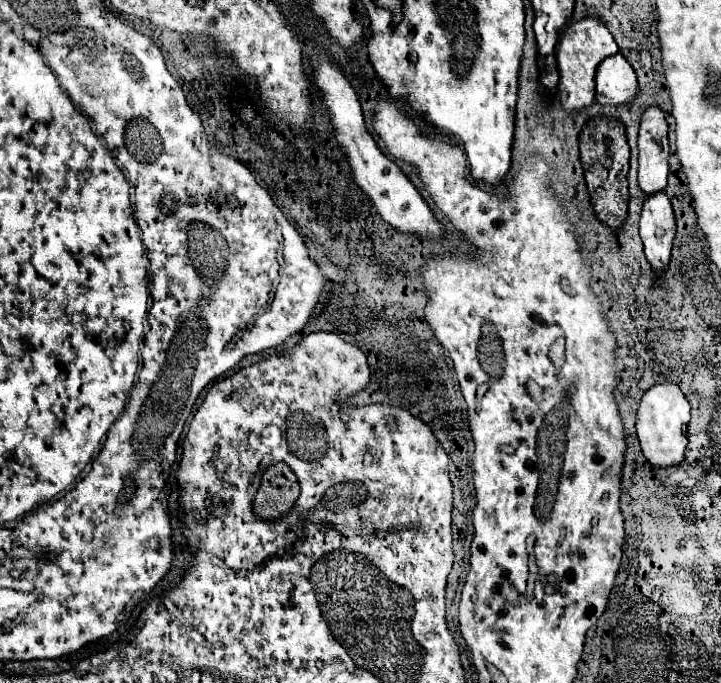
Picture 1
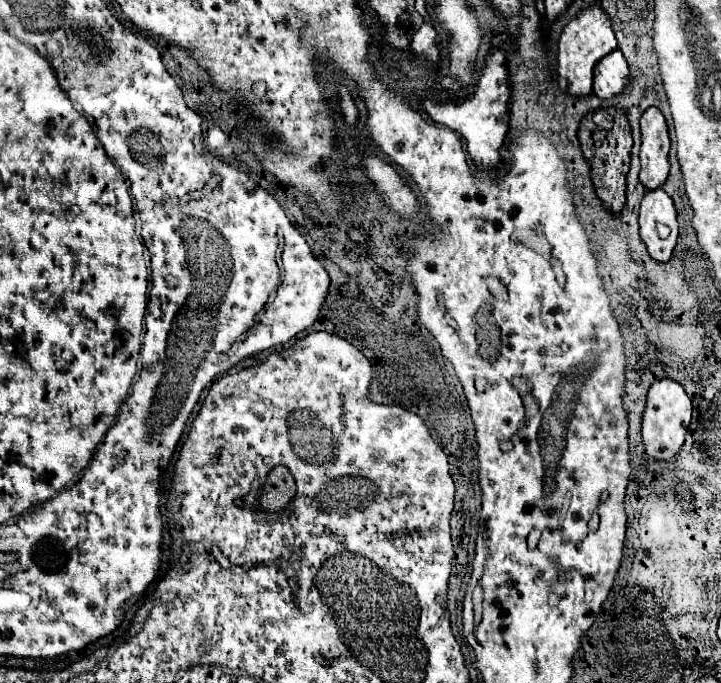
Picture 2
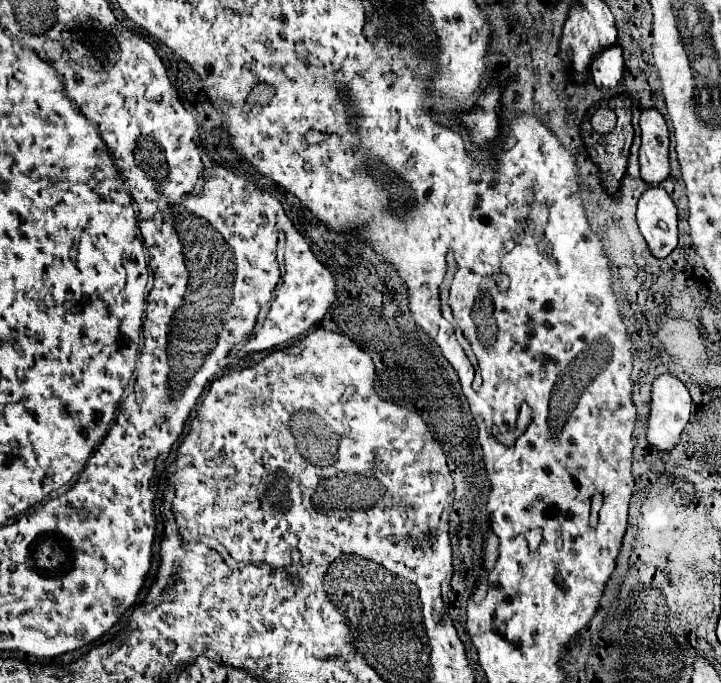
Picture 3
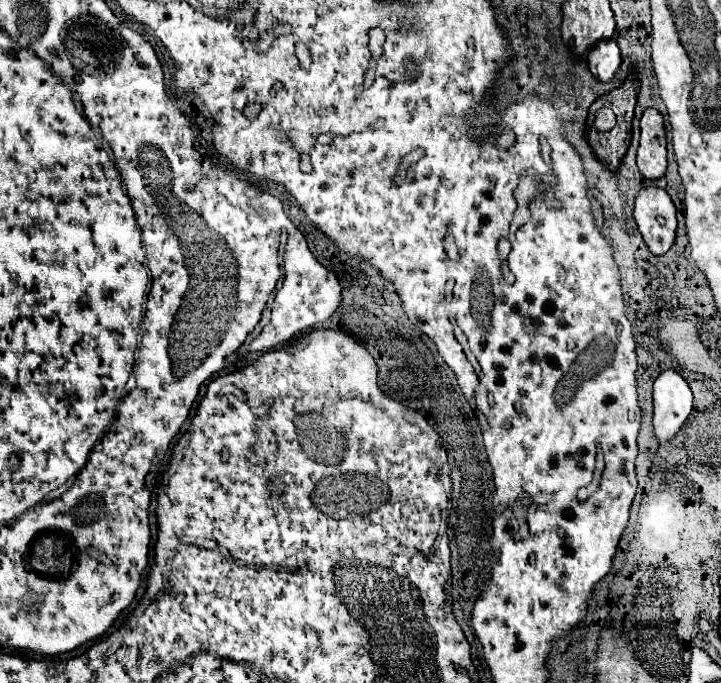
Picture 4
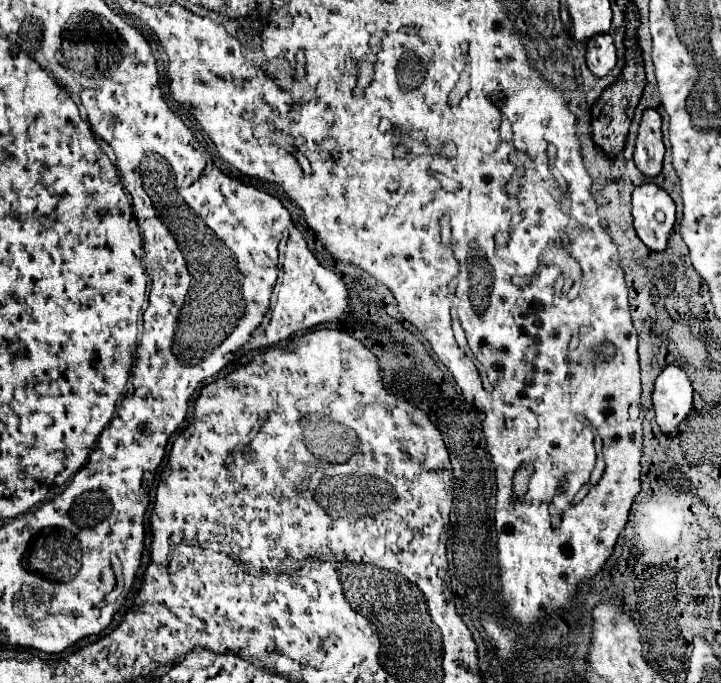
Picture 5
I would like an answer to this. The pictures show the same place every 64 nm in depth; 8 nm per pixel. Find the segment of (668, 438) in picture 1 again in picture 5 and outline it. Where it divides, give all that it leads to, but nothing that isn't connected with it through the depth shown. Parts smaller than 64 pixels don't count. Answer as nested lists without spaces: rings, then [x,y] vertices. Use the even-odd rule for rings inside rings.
[[[666,366],[656,378],[652,402],[656,412],[656,424],[664,434],[676,430],[676,426],[692,410],[692,384],[684,368]]]

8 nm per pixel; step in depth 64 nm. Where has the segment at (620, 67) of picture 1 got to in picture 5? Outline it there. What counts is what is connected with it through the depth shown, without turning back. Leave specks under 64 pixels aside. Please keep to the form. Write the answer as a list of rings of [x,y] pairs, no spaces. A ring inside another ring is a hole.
[[[600,34],[588,40],[586,64],[594,76],[606,76],[616,66],[616,48],[610,34]]]

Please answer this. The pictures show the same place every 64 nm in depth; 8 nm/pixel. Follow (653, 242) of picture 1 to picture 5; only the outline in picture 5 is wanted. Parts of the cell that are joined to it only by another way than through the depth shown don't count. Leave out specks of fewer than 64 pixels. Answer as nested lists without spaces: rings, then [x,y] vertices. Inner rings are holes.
[[[648,182],[632,194],[632,218],[640,240],[654,252],[666,248],[668,236],[674,228],[676,208],[672,198],[656,184]]]

